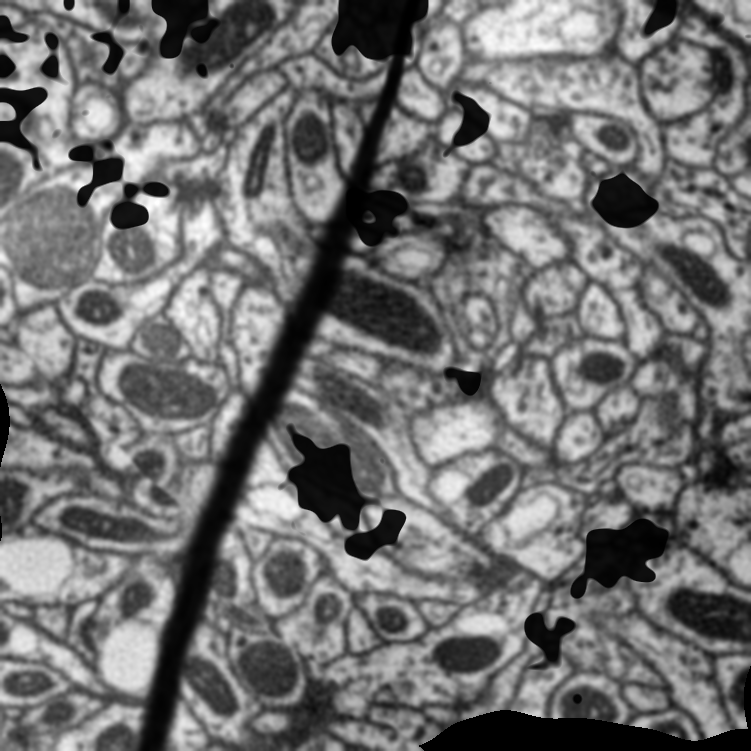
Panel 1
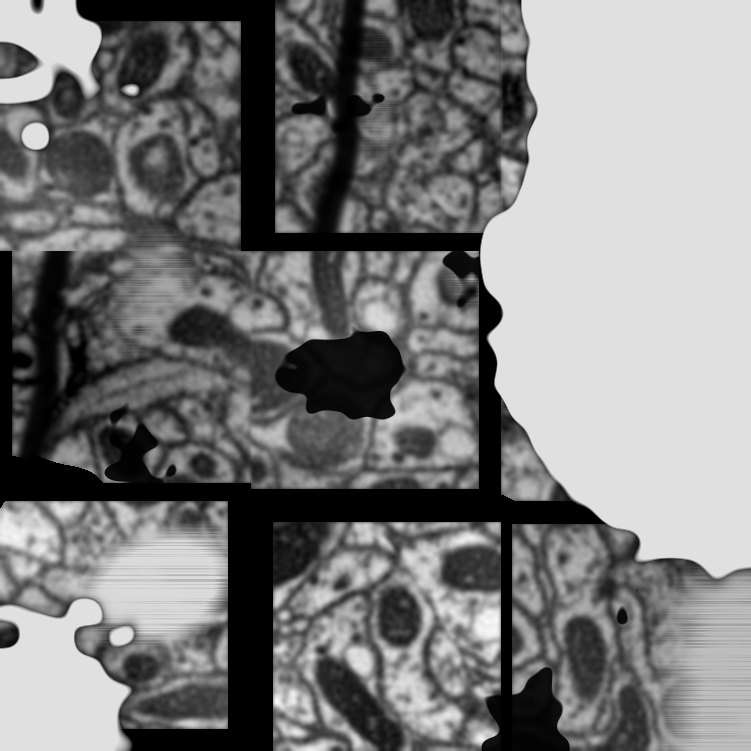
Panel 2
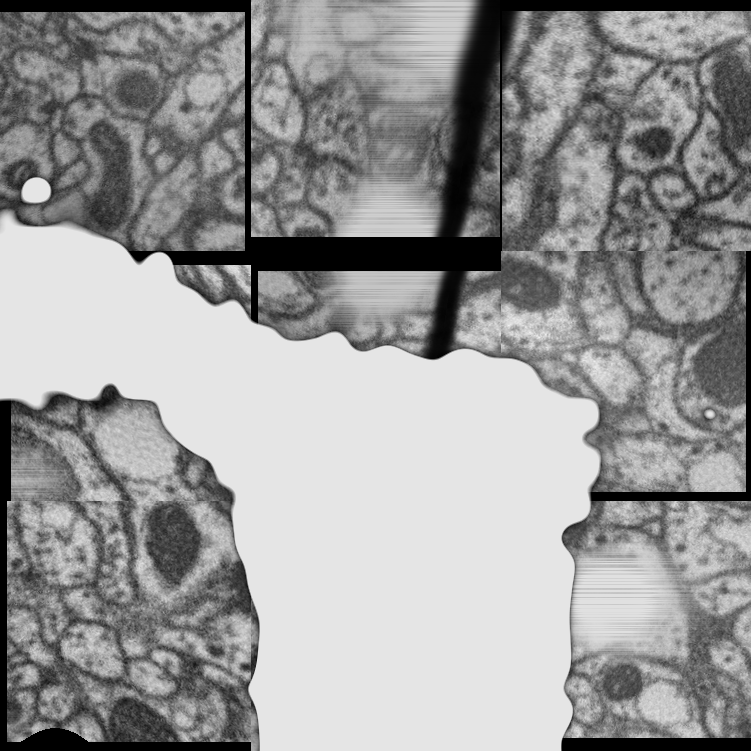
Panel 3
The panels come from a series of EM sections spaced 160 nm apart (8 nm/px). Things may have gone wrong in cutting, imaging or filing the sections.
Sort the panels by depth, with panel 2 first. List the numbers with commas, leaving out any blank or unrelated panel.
2, 1, 3

